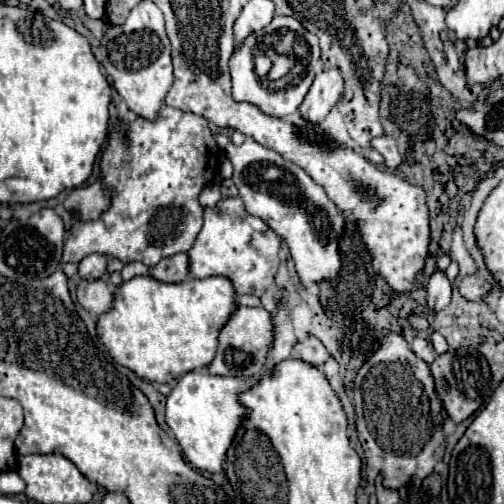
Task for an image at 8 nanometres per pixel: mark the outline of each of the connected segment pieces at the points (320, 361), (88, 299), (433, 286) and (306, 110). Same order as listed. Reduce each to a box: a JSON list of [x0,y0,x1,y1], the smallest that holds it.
[[298,337,330,367],[78,281,114,315],[428,271,452,311],[298,69,342,123]]

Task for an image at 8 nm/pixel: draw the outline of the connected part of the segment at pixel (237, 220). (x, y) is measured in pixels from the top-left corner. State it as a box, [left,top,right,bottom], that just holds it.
[188,197,280,297]

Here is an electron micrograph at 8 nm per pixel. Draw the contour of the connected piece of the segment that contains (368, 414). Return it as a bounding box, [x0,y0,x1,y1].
[354,333,444,489]

